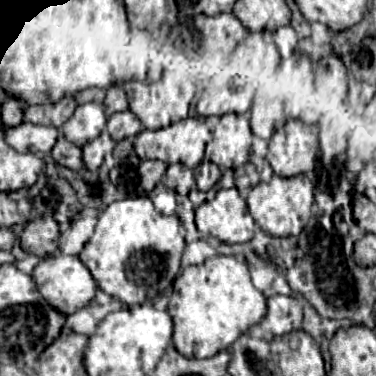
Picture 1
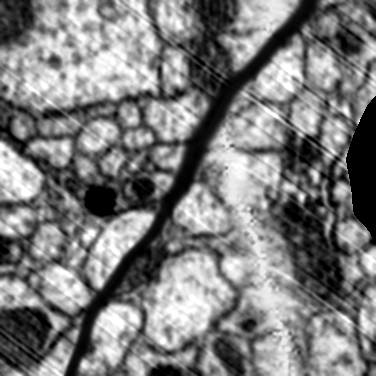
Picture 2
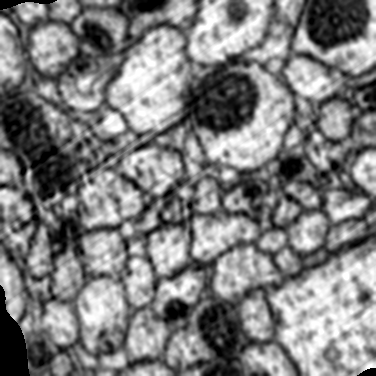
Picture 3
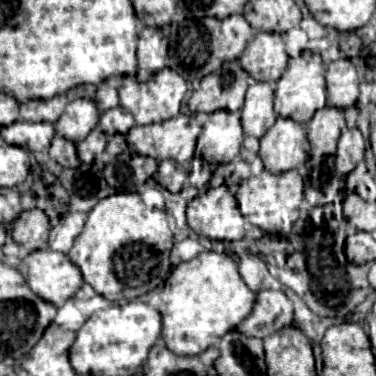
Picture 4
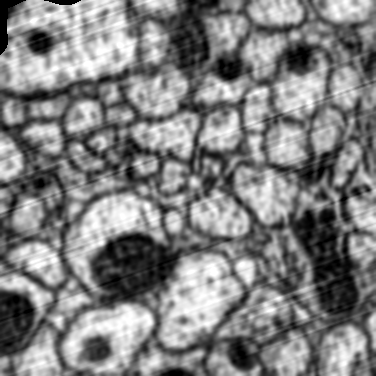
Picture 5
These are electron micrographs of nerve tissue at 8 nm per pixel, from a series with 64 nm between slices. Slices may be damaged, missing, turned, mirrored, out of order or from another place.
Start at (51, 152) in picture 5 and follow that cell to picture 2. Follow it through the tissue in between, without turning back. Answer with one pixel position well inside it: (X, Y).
(57, 153)

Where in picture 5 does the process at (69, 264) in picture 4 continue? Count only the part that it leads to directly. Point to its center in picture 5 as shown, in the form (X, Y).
(35, 258)

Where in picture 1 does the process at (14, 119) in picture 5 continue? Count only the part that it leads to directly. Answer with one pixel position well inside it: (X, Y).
(12, 113)

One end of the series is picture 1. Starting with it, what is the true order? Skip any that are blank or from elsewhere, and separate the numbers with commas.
1, 4, 2, 3, 5

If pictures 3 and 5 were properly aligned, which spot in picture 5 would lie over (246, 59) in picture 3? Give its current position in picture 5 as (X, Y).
(102, 300)

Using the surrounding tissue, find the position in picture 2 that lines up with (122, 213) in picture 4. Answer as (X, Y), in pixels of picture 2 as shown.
(136, 228)

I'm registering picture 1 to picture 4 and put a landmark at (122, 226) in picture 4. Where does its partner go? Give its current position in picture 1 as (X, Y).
(131, 229)

